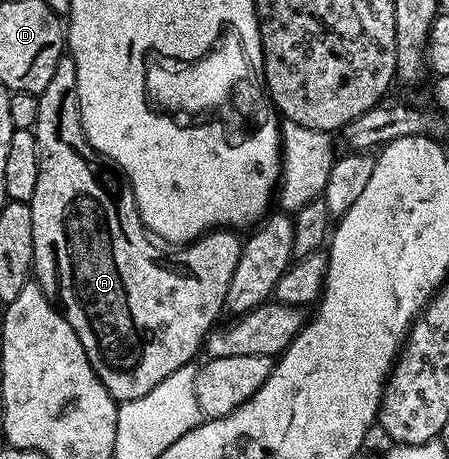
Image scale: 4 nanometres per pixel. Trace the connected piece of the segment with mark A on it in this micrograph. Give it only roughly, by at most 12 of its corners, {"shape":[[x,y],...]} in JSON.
{"shape":[[37,97],[33,278],[116,403],[194,363],[244,239],[163,256],[85,136]]}

